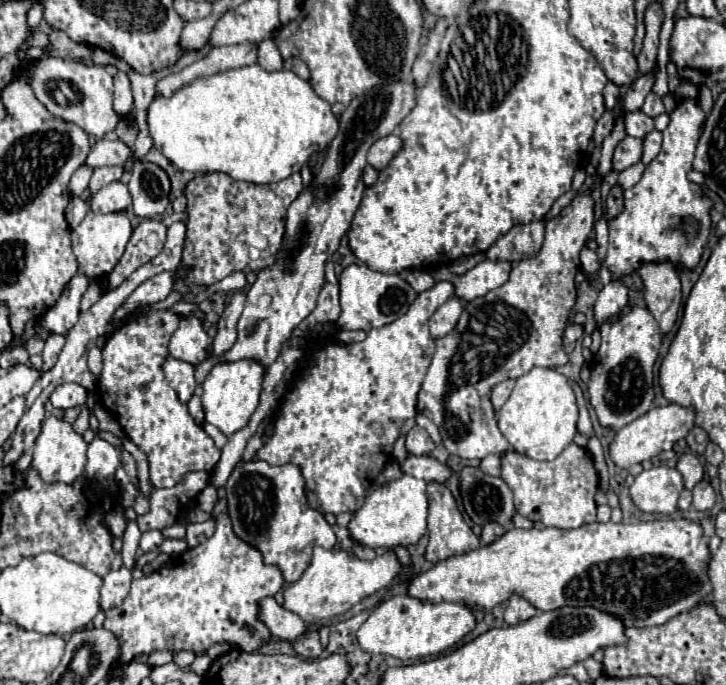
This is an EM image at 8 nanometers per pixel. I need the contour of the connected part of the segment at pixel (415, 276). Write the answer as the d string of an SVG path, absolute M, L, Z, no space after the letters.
M410 269L410 285L414 285L416 293L422 293L426 289L430 289L436 281L432 279L430 273L422 271L422 269Z

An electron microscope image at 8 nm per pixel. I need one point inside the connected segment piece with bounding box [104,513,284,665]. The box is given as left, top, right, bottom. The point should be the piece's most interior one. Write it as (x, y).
(204, 596)

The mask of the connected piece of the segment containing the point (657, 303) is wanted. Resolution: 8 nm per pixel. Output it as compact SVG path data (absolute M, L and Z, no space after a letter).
M650 263L638 271L644 283L644 301L648 311L658 321L662 335L668 335L676 325L678 309L682 305L680 279L672 263Z

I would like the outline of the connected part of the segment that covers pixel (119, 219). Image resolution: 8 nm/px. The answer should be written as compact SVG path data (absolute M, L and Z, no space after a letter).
M88 211L84 221L78 225L78 229L72 229L72 251L78 259L78 273L86 275L90 281L98 281L110 275L130 241L130 233L132 233L132 225L126 211L108 213L108 215Z

